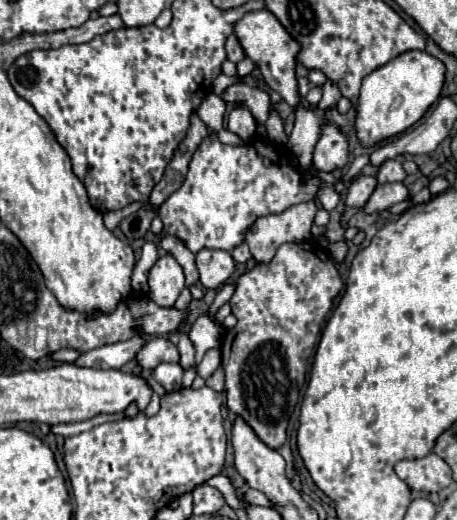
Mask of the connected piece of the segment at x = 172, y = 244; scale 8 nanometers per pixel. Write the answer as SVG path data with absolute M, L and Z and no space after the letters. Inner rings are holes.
M163 234L161 238L161 248L165 252L169 252L179 264L181 268L185 270L185 278L187 278L187 286L195 284L199 280L199 274L197 274L197 268L195 268L195 254L177 238L177 236L171 236L171 234Z

